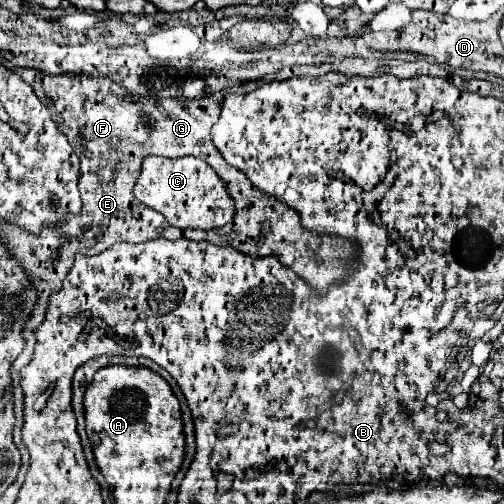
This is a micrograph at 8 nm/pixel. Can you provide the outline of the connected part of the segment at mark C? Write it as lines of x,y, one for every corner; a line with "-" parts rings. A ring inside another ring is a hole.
147,157
135,187
135,195
141,203
163,213
167,221
179,229
219,229
227,225
233,215
233,203
225,191
225,183
215,175
211,167
207,167
207,163
195,157

